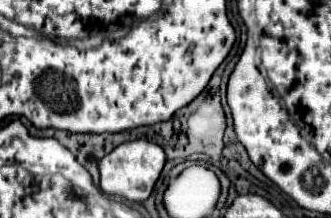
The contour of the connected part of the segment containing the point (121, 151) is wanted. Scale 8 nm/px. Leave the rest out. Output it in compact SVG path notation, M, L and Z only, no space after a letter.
M133 140L133 142L123 142L117 146L113 152L109 152L103 160L99 160L99 172L101 172L101 190L105 194L121 196L131 202L145 202L153 186L165 166L165 152L161 146L147 142L147 140Z

